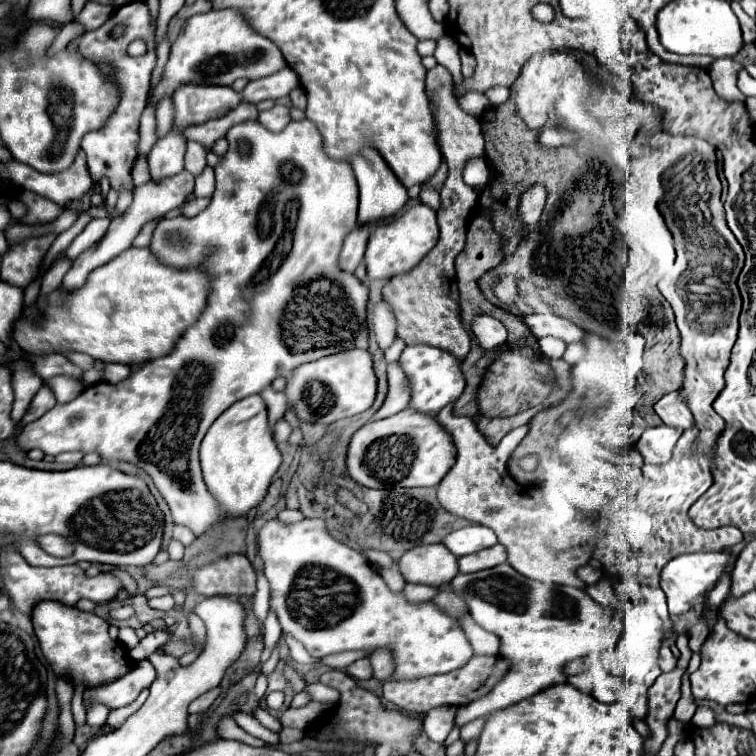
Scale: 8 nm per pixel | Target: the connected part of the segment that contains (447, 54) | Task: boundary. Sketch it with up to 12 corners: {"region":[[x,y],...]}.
{"region":[[452,36],[438,40],[434,58],[463,81],[458,44]]}

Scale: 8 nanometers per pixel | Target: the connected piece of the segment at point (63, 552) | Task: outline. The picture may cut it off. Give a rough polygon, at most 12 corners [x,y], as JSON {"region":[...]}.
{"region":[[55,534],[40,536],[38,544],[56,557],[74,551],[70,540]]}

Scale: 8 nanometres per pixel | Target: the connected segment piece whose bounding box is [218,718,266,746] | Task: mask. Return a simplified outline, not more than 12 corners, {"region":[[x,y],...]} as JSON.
{"region":[[224,718],[218,726],[220,738],[240,740],[248,746],[266,746],[234,722]]}

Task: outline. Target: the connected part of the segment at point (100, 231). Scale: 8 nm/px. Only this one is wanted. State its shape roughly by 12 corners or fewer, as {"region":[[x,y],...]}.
{"region":[[94,218],[66,250],[76,260],[104,238],[108,218]]}

